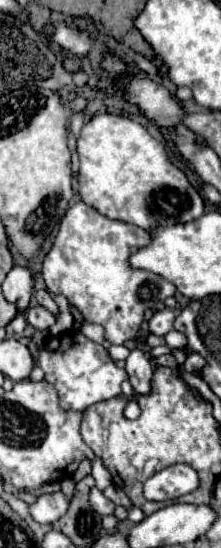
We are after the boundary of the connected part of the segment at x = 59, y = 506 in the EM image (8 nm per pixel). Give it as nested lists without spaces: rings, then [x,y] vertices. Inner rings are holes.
[[[62,492],[56,494],[42,494],[38,500],[30,506],[30,514],[40,524],[54,524],[64,512],[68,510],[68,500]]]

